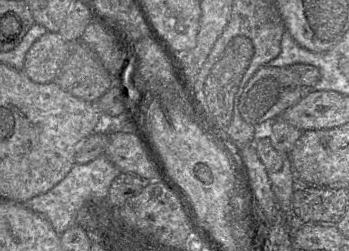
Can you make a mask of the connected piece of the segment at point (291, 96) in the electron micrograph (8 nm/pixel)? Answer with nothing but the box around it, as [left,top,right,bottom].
[239,66,310,126]

